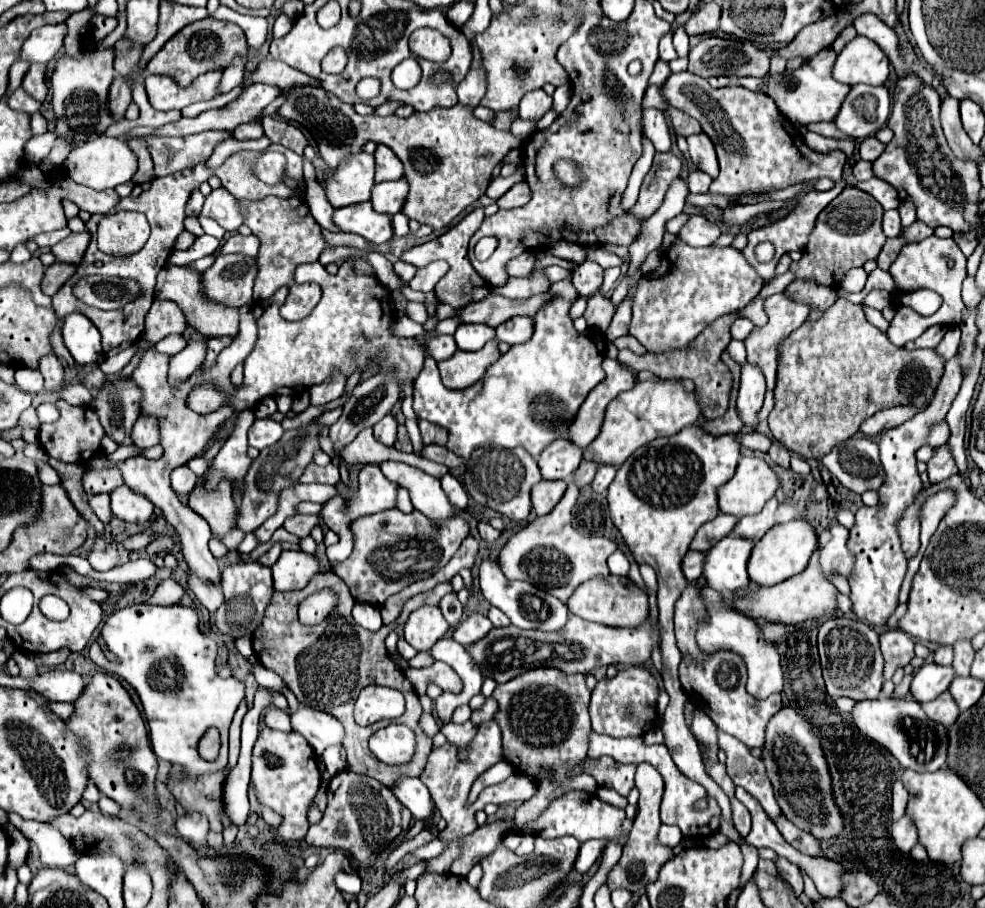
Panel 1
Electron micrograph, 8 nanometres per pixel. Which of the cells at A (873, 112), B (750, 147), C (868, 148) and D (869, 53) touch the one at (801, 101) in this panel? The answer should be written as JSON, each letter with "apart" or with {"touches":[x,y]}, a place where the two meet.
{"A":{"touches":[840,104]},"B":{"touches":[778,109]},"C":"apart","D":{"touches":[834,78]}}

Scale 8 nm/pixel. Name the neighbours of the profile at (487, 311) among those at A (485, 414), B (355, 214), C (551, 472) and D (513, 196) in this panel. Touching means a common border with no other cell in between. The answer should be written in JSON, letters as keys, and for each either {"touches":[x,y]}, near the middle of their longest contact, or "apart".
{"A":{"touches":[545,303]},"B":"apart","C":"apart","D":"apart"}

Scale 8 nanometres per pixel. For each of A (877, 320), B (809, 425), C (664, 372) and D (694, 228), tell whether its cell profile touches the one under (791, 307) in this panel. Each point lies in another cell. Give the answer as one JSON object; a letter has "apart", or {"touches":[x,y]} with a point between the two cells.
{"A":"apart","B":{"touches":[784,340]},"C":{"touches":[766,315]},"D":"apart"}

